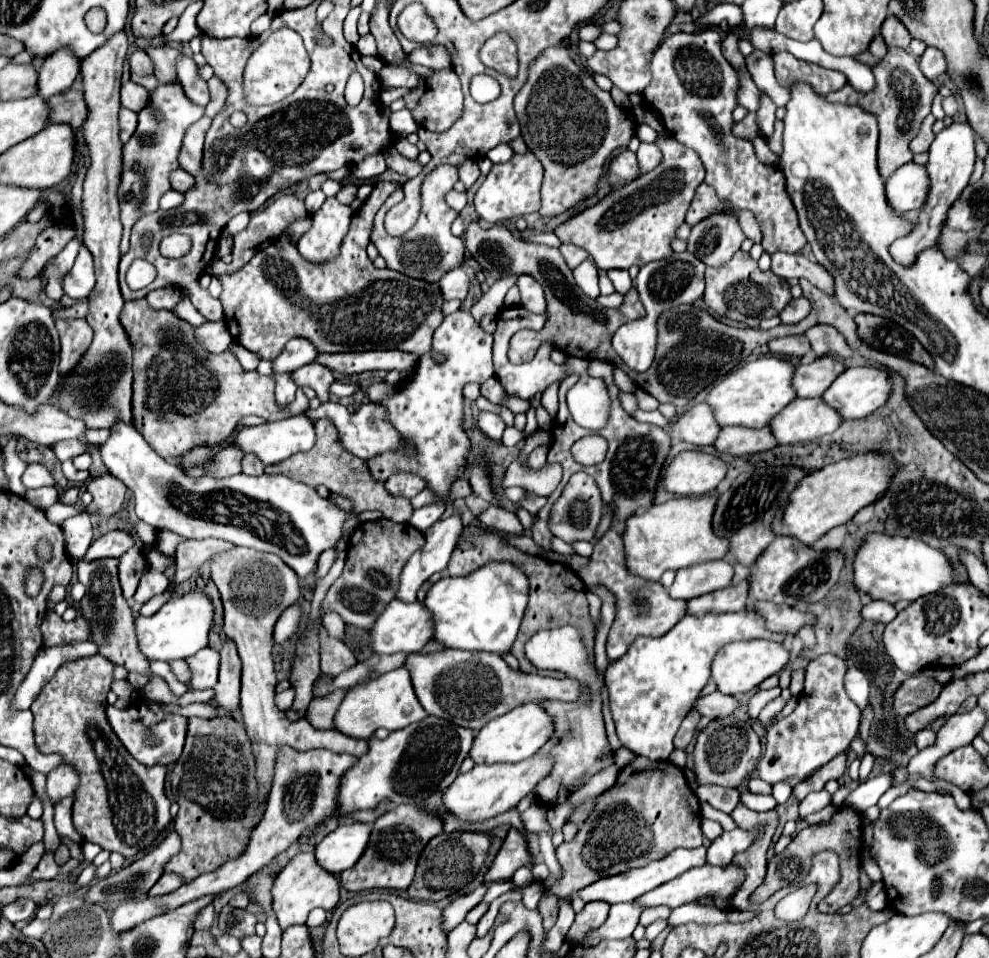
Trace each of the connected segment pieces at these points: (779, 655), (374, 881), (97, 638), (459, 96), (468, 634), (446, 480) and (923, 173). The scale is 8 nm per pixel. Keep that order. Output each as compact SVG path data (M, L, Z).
M751 639L751 641L737 641L727 643L727 647L721 647L711 663L711 681L717 685L721 693L737 695L747 693L755 689L763 679L767 679L773 673L779 673L789 661L789 651L775 641L765 639Z
M417 805L395 807L373 823L373 831L361 859L355 863L355 867L341 873L341 885L353 893L365 889L407 889L413 881L419 853L431 837L441 833L441 829L443 823Z
M101 559L95 563L83 563L77 561L77 577L79 583L85 585L87 593L79 601L81 615L89 621L89 635L91 641L99 647L99 653L107 657L115 665L123 665L127 671L135 671L141 675L153 677L147 659L139 655L139 649L135 647L135 629L133 629L133 613L127 601L123 599L119 591L119 579L117 579L117 559Z
M453 69L433 71L427 77L421 77L419 83L403 97L403 101L419 127L437 133L447 131L463 115L463 91L461 91L459 77L455 75Z
M487 563L467 577L443 577L433 583L423 605L433 619L433 637L451 649L467 651L509 651L519 631L527 605L527 577L511 563Z
M459 309L447 315L433 335L433 349L441 351L447 361L435 363L431 355L419 357L413 373L397 385L395 393L383 401L377 401L385 409L387 421L399 431L403 451L387 451L367 459L365 463L375 481L387 481L391 473L403 471L415 473L427 483L427 489L435 495L435 501L413 513L411 525L419 531L425 531L441 519L451 485L463 477L467 467L471 441L463 431L463 387L467 383L481 385L493 377L491 347L493 337L479 327L469 311Z
M907 163L899 167L887 181L885 193L887 203L893 211L905 213L911 209L919 209L927 195L927 169L917 163Z

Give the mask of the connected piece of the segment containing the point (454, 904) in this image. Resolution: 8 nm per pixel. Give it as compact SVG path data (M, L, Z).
M479 885L475 891L467 893L467 895L461 895L461 897L457 897L455 901L451 901L451 903L443 909L443 925L441 925L443 931L449 933L451 929L455 929L455 927L465 919L465 915L483 899L485 891L487 891L487 887L485 887L485 885Z

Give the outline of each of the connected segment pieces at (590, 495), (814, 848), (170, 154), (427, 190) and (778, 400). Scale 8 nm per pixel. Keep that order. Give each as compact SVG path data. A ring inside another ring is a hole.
M583 471L571 475L569 483L565 485L561 497L555 501L553 509L551 509L551 519L549 519L549 529L555 537L563 539L565 543L573 543L573 541L591 541L595 537L597 525L603 517L603 499L601 499L601 491L595 483L595 479Z
M843 807L831 823L827 825L809 825L805 827L803 831L799 831L793 841L785 847L785 851L781 851L779 855L773 855L767 863L767 875L763 879L763 883L755 889L755 893L751 893L751 903L759 905L763 903L765 899L769 899L775 891L783 889L783 887L789 887L789 885L797 885L803 881L803 877L807 875L809 867L811 867L811 861L813 861L813 855L819 853L819 851L835 851L837 857L839 857L839 865L841 865L841 879L839 879L839 885L835 885L831 889L831 893L827 897L823 897L819 901L819 911L821 913L835 913L839 907L843 905L849 905L857 893L859 893L859 867L861 867L861 861L859 861L859 853L861 853L861 829L863 829L863 823L861 823L861 815L851 809L851 807Z
M159 83L149 93L149 103L141 109L139 125L133 137L123 145L123 169L121 169L121 185L117 191L121 205L121 223L123 223L123 239L121 253L129 251L129 233L135 221L147 213L157 211L159 199L165 191L171 189L169 173L179 167L177 155L181 149L181 141L185 129L195 123L205 113L205 107L197 107L185 93L179 83Z
M441 165L439 175L427 175L423 181L423 191L421 191L421 203L423 203L423 217L407 231L407 235L401 237L389 237L385 227L383 227L383 217L385 213L397 205L403 199L403 189L397 189L377 211L375 215L375 227L371 233L371 241L379 249L379 255L387 261L389 269L395 269L407 277L413 279L423 279L427 283L437 283L447 271L459 267L465 257L465 245L463 239L453 237L451 233L451 223L455 221L457 213L445 203L445 193L453 189L455 181L458 181L458 170L451 165Z
M758 357L755 361L738 365L731 373L716 381L705 399L705 403L713 409L715 421L719 427L727 425L743 425L751 429L765 427L791 399L795 399L795 391L791 391L791 373L795 367L777 357Z

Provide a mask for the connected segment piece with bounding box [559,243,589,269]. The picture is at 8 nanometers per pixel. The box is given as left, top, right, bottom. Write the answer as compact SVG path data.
M563 243L561 247L561 253L563 253L563 257L565 257L565 261L567 261L567 265L573 269L575 265L579 265L579 263L583 263L583 259L587 259L589 257L589 253L587 251L583 251L581 247L577 247L577 245L569 245L569 243Z

